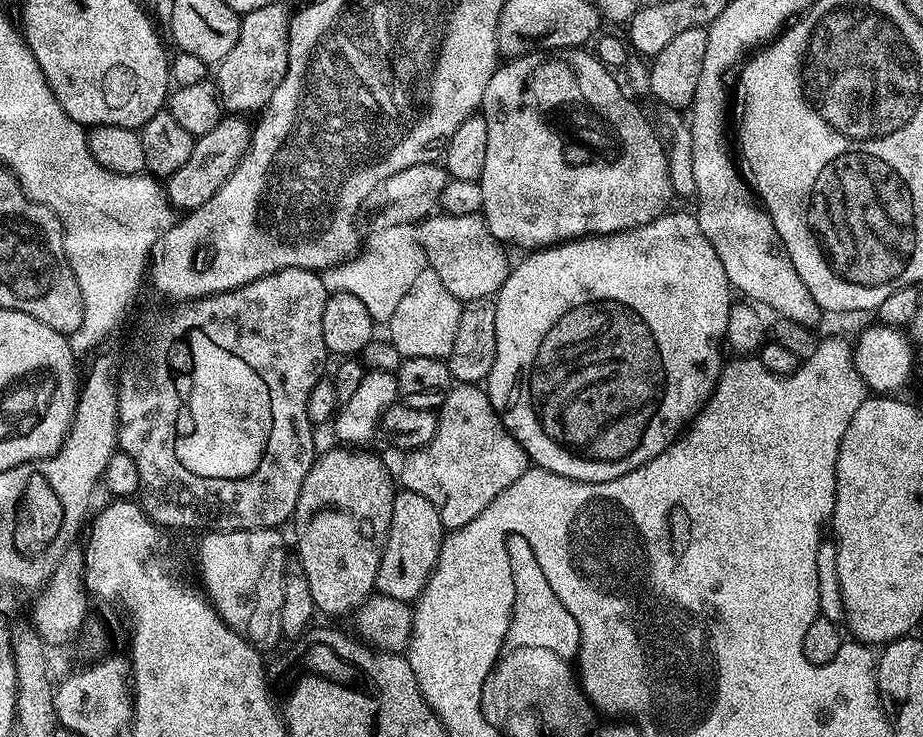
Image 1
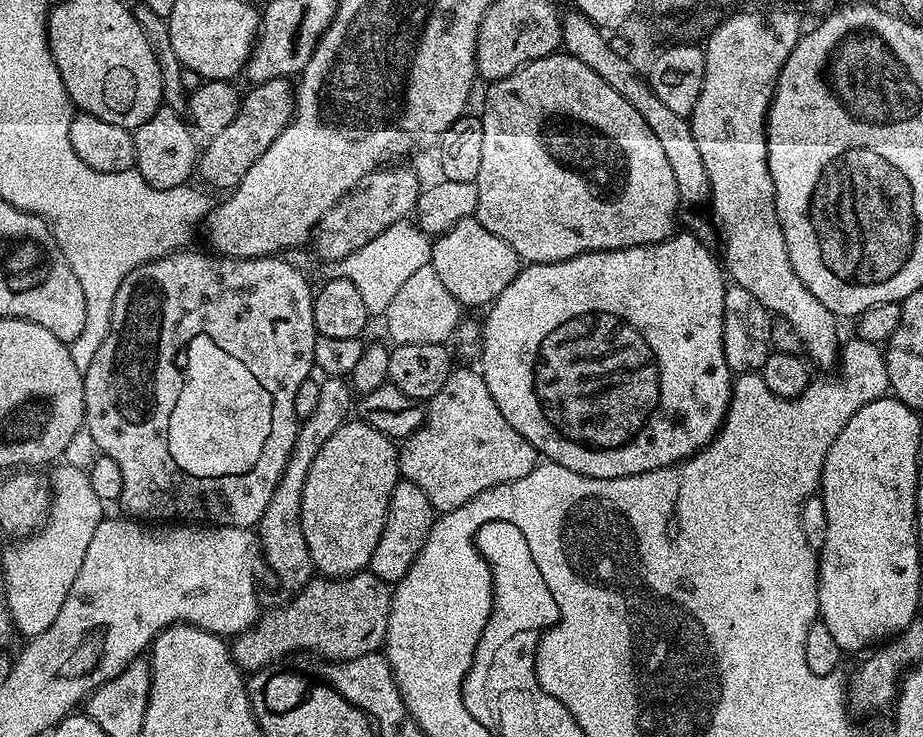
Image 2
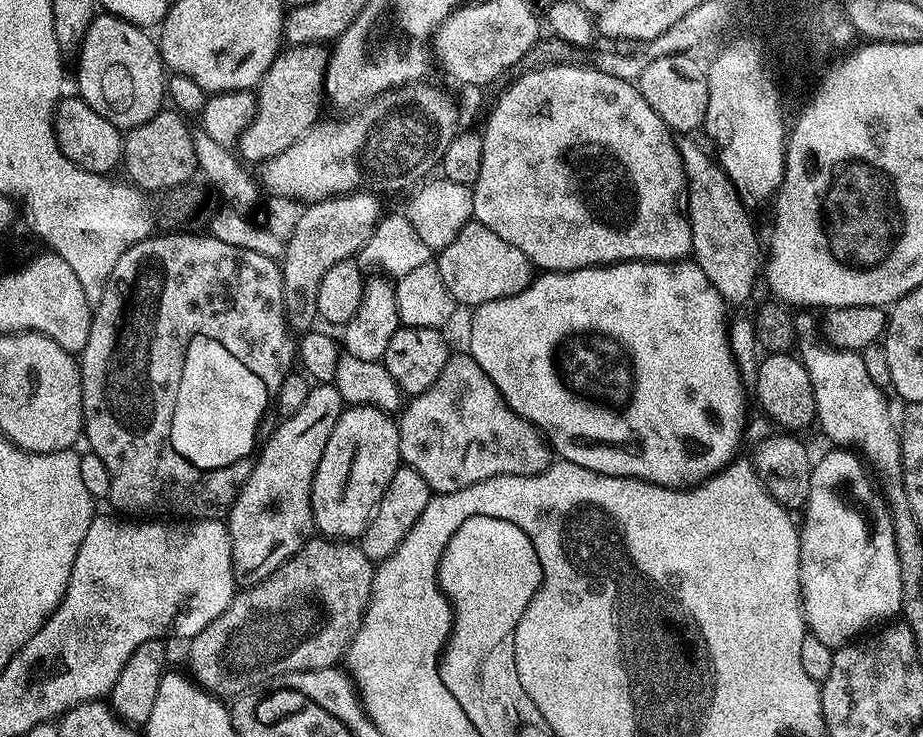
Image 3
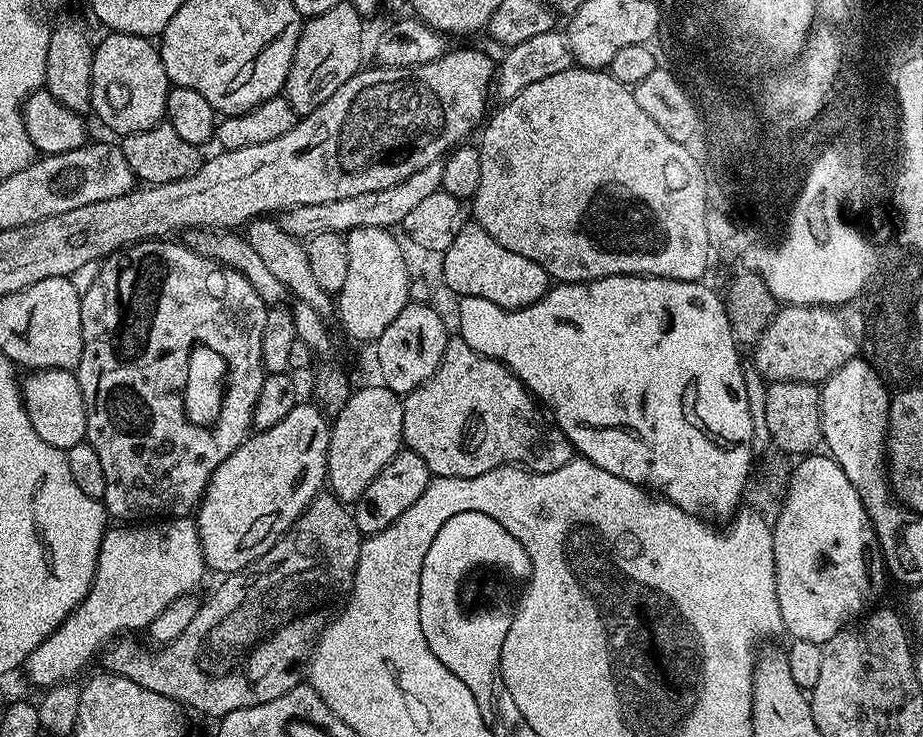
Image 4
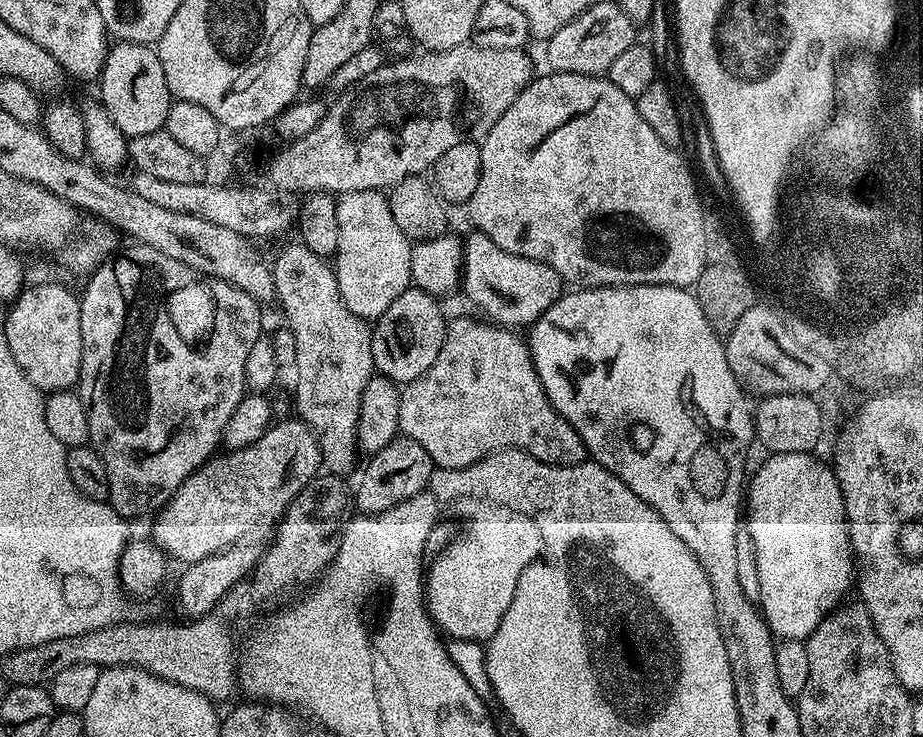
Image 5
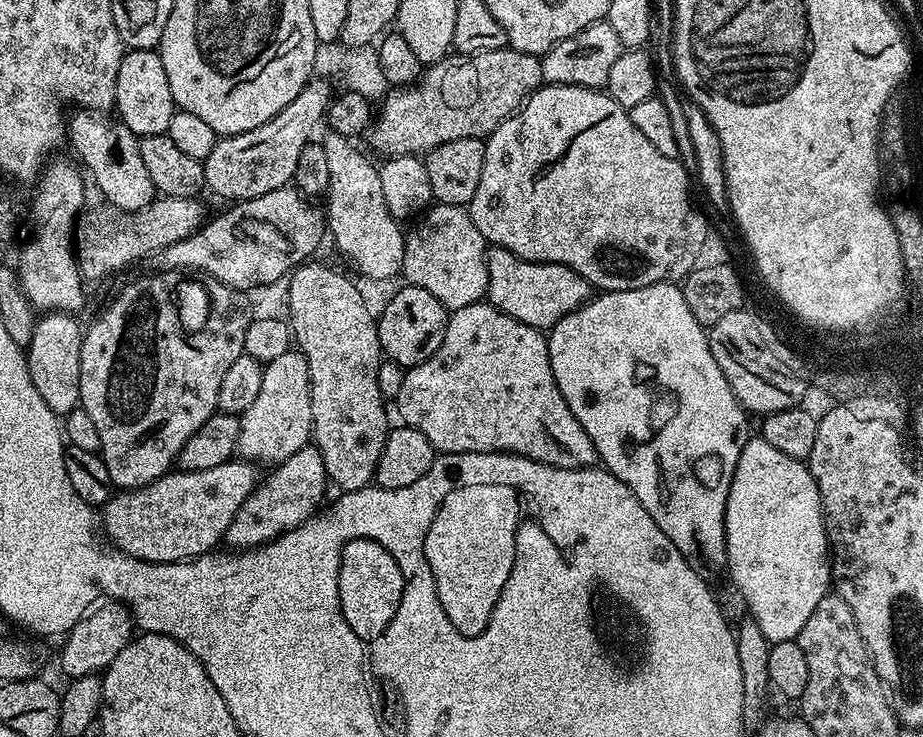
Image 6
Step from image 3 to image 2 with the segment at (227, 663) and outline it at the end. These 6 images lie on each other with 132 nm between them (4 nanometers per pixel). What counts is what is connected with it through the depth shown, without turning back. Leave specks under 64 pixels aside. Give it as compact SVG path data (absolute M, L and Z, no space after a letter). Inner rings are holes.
M365 570L355 572L353 576L313 578L293 596L296 597L289 604L272 608L265 616L263 613L252 627L231 641L232 661L240 667L241 672L259 672L261 668L275 665L297 654L315 654L328 662L351 662L354 658L369 656L371 652L383 649L392 609L392 592L389 585L372 572Z

